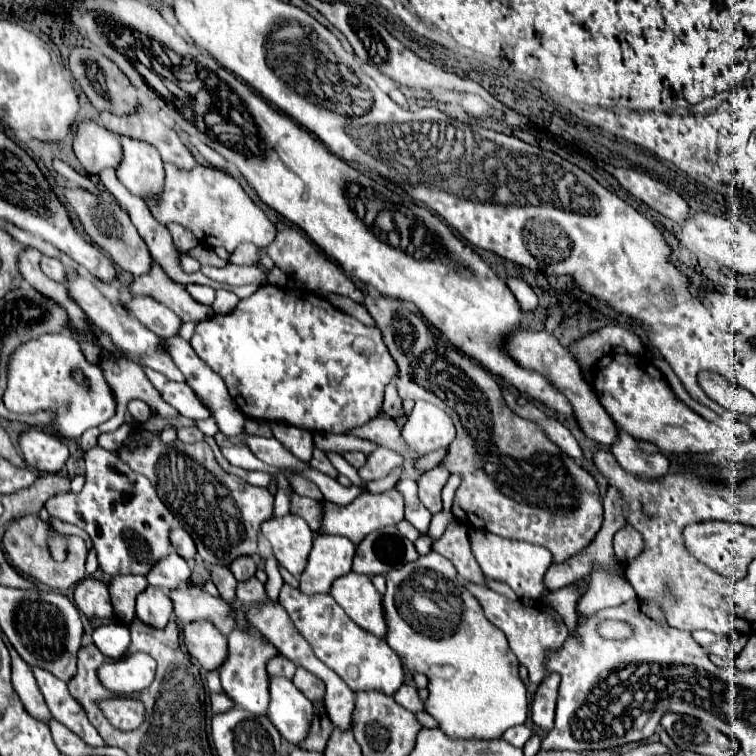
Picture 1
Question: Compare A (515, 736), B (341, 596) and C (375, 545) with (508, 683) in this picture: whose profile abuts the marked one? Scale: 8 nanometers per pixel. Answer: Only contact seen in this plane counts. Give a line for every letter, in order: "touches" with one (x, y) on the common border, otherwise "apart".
A: touches (510, 727)
B: touches (383, 616)
C: touches (402, 565)

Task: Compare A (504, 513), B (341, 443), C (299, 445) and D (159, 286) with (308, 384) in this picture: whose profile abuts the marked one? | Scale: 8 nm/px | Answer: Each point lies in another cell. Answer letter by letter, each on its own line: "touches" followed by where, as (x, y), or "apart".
A: touches (389, 352)
B: touches (329, 432)
C: touches (292, 425)
D: touches (206, 318)

